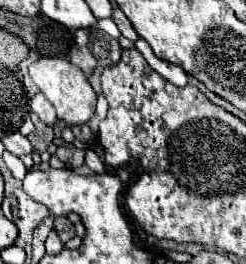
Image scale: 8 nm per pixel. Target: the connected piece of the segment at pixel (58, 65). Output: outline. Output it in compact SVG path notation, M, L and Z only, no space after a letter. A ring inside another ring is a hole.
M41 58L35 64L29 66L29 74L27 61L20 63L20 70L23 74L23 83L27 90L27 96L33 98L39 90L45 94L45 98L53 104L53 108L57 110L59 120L67 122L67 126L71 124L81 124L81 122L89 122L89 118L95 112L95 104L97 104L97 94L93 92L89 80L85 78L85 74L71 64L65 58ZM31 76L31 78L30 78ZM31 81L35 82L37 86Z

